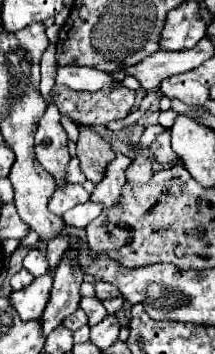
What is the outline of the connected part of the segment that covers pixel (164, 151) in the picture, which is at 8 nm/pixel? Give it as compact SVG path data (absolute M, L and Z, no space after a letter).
M156 139L156 141L152 143L152 157L154 157L158 163L168 165L168 167L172 167L172 165L184 167L184 163L176 157L174 149L170 147L170 139Z

